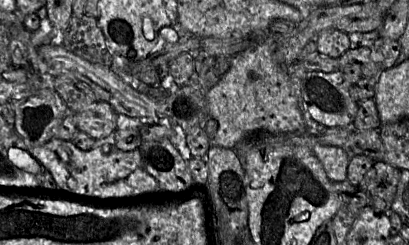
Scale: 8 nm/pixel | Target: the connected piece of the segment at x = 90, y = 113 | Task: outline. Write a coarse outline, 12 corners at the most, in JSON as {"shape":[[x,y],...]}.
{"shape":[[104,101],[73,113],[79,131],[99,140],[118,129]]}

